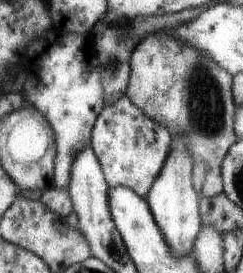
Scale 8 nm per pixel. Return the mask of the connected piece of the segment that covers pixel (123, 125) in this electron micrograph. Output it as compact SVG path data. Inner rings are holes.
M127 93L112 104L106 104L99 116L92 145L104 165L112 186L125 186L147 199L147 192L160 175L172 149L172 136L167 126L150 118L131 101Z

